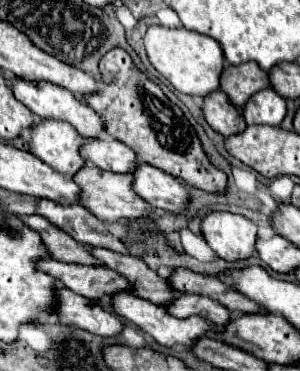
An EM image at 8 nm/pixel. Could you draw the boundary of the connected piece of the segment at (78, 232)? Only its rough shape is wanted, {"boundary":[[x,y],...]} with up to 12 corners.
{"boundary":[[36,200],[36,212],[84,246],[128,252],[80,204]]}

